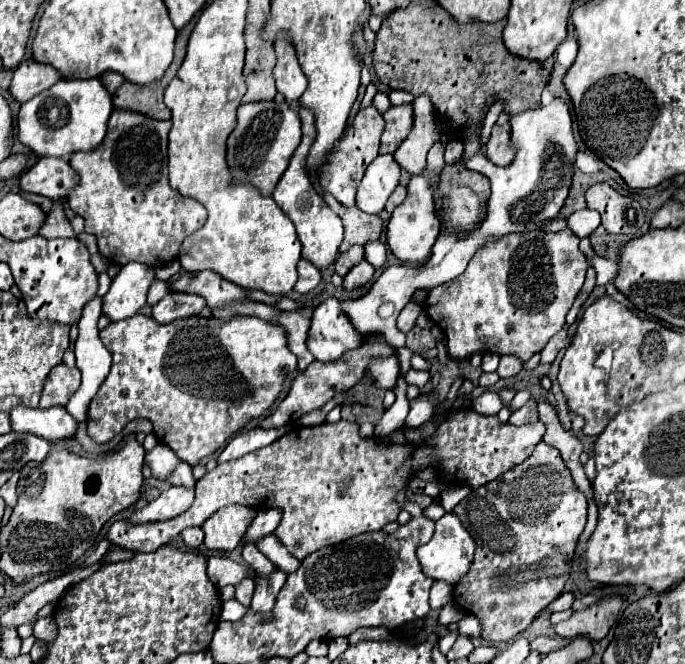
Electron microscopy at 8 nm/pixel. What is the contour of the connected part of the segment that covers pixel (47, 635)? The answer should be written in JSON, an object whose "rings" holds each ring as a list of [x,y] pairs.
{"rings":[[[51,616],[37,620],[35,626],[33,626],[33,630],[35,630],[35,632],[33,632],[35,638],[43,640],[47,646],[49,646],[49,644],[55,640],[55,636],[57,636],[57,626],[55,626],[55,620],[53,620]]]}

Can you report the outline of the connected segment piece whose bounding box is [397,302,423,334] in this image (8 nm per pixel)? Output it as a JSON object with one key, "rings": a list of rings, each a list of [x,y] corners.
{"rings":[[[409,302],[403,310],[401,310],[401,314],[399,314],[399,318],[397,318],[397,328],[399,328],[399,332],[409,332],[411,328],[413,328],[413,324],[415,324],[415,320],[417,320],[417,316],[423,312],[423,308],[421,306],[417,306],[415,302]]]}

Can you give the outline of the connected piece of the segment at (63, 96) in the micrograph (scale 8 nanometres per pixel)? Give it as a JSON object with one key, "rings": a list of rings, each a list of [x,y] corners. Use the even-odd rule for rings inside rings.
{"rings":[[[87,78],[87,80],[59,80],[55,86],[43,90],[35,98],[21,104],[19,110],[19,140],[31,148],[37,156],[55,156],[55,158],[71,158],[71,152],[91,152],[95,150],[107,132],[107,120],[113,112],[111,94],[101,84],[99,78]],[[61,100],[67,106],[67,122],[59,126],[51,126],[45,120],[45,110],[49,102]]]}

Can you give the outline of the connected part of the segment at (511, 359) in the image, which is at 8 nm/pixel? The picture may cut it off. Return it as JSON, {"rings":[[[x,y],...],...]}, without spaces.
{"rings":[[[501,356],[501,362],[499,362],[499,368],[497,368],[497,374],[501,378],[507,378],[507,376],[515,376],[517,372],[521,370],[521,360],[517,356]]]}

